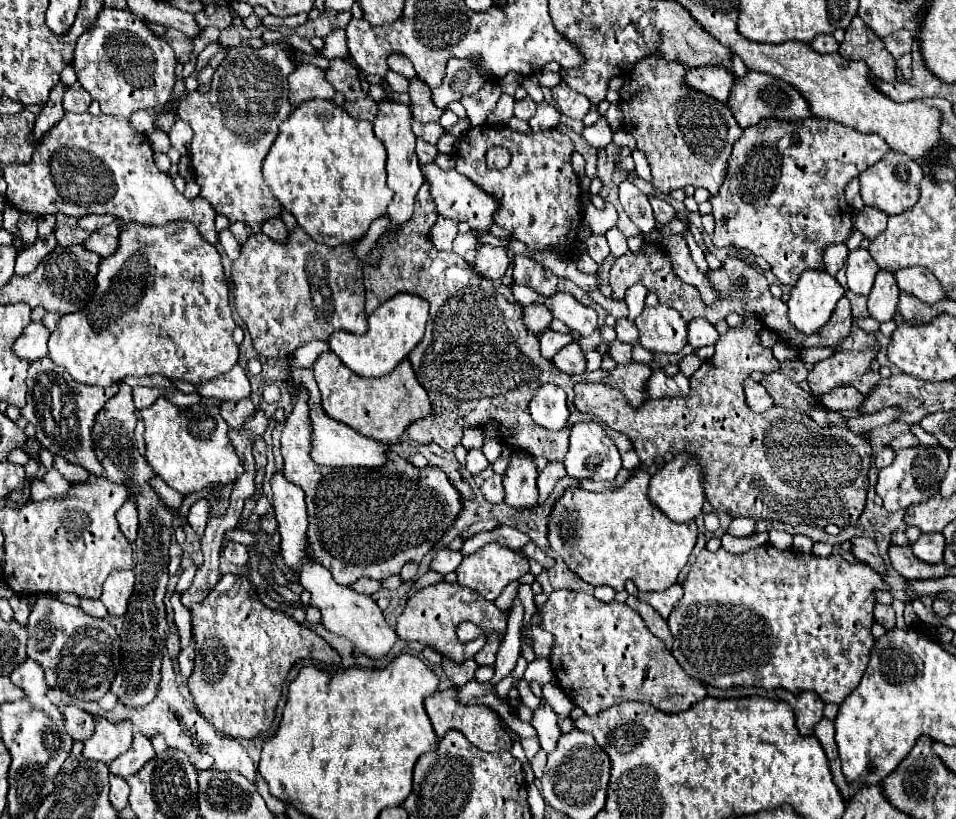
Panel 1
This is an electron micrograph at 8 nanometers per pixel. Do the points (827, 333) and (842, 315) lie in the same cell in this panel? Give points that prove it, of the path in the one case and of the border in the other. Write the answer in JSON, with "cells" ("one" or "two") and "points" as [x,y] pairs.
{"cells":"one","points":[[832,323]]}

